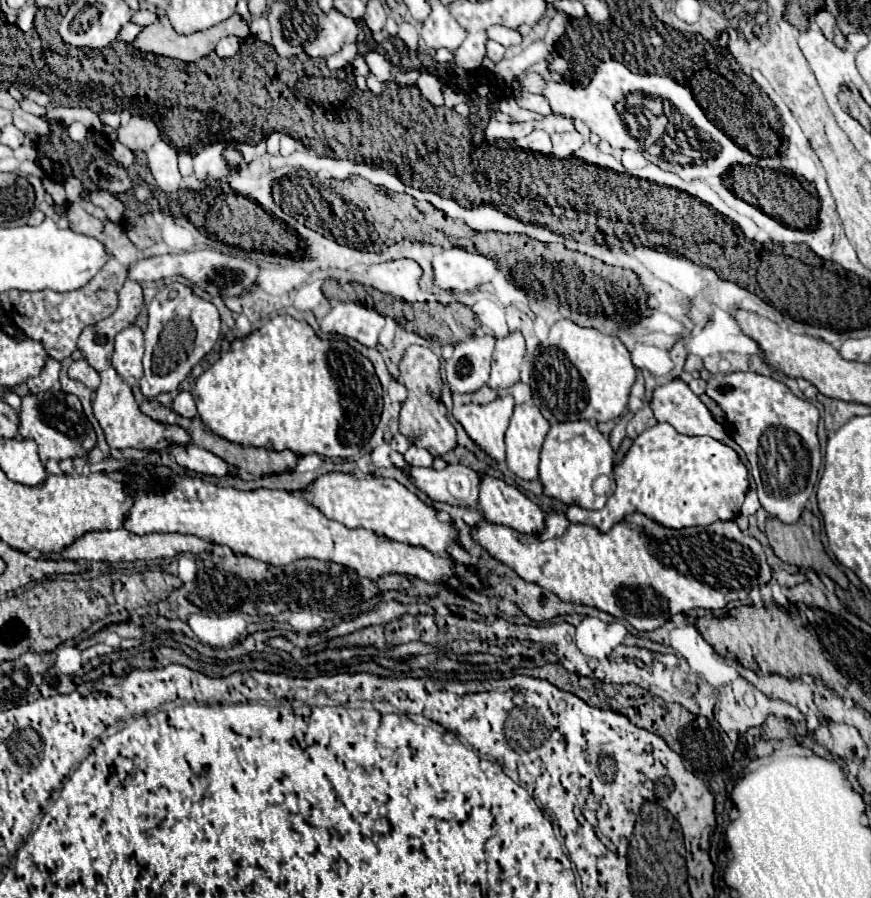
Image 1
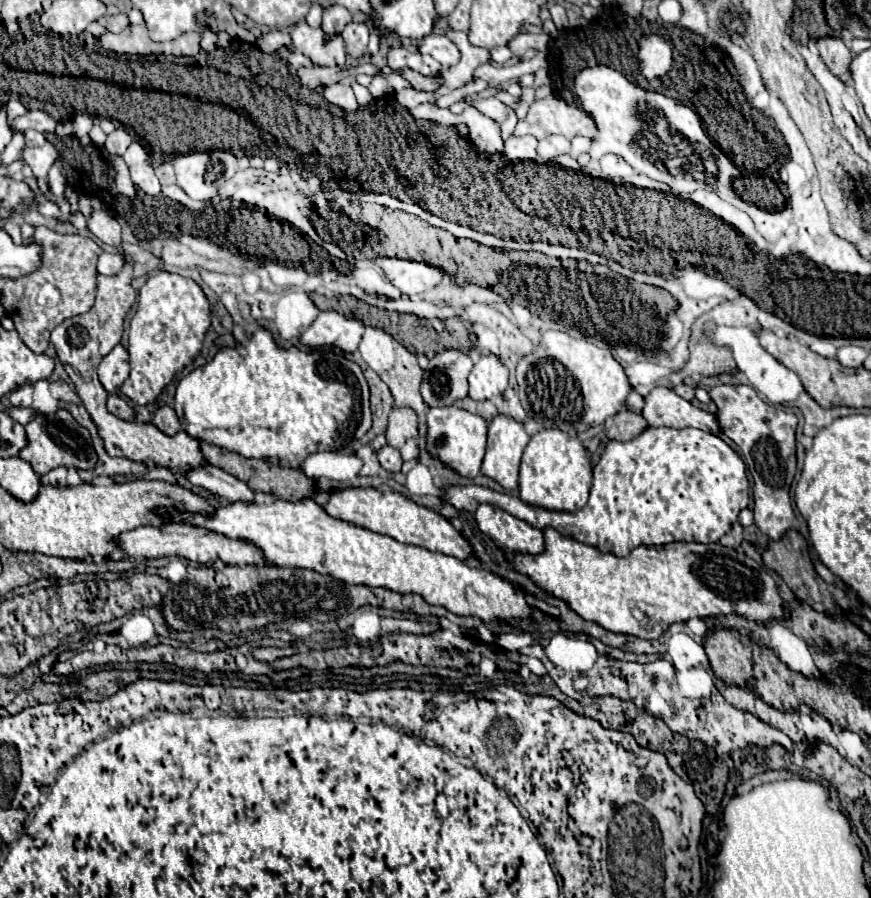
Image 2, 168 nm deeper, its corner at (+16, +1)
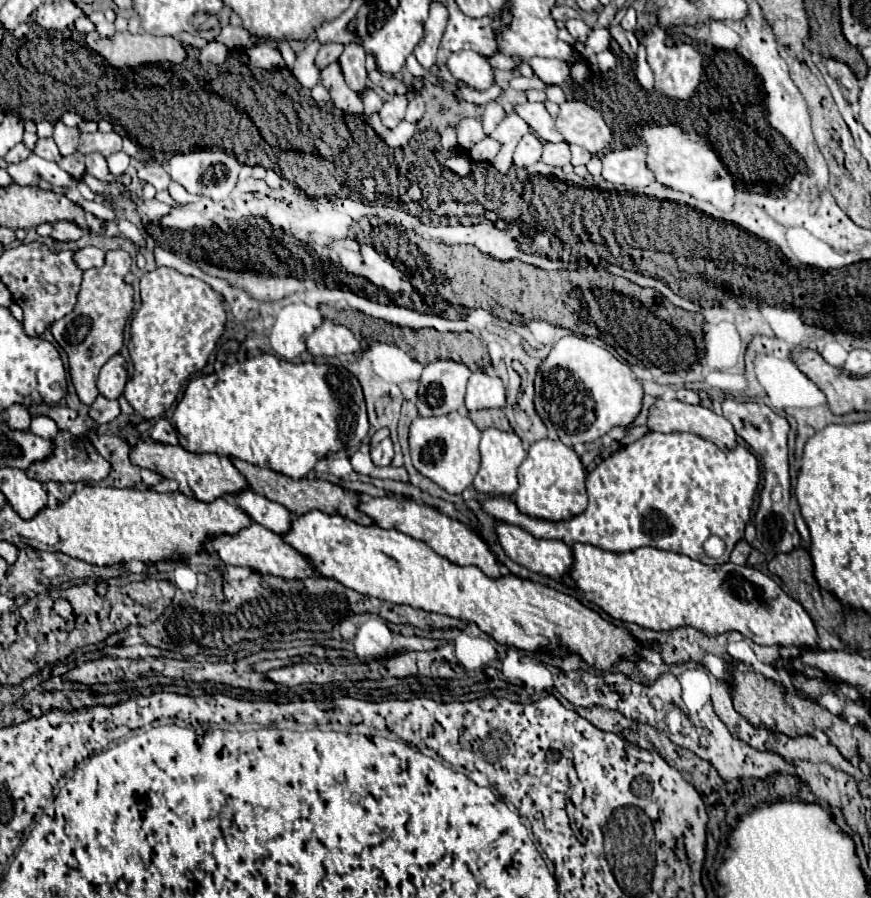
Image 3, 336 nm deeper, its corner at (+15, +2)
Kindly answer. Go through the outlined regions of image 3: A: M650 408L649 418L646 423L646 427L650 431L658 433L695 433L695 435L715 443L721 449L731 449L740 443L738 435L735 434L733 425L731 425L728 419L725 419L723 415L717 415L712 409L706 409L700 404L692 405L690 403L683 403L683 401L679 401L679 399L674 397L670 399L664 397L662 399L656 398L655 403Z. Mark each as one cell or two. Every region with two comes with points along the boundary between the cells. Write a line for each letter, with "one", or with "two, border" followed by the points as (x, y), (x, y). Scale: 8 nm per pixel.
A: one

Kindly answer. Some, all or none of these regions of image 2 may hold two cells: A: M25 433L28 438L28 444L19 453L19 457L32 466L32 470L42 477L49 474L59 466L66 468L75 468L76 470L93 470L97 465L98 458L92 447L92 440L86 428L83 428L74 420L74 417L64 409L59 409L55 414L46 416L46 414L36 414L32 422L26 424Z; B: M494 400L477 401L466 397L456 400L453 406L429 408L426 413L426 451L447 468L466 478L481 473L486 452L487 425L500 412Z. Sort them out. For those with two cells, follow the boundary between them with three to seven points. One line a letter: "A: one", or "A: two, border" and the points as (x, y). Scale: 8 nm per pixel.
A: one
B: two, border (453, 406), (455, 405), (471, 413), (477, 413), (487, 423)

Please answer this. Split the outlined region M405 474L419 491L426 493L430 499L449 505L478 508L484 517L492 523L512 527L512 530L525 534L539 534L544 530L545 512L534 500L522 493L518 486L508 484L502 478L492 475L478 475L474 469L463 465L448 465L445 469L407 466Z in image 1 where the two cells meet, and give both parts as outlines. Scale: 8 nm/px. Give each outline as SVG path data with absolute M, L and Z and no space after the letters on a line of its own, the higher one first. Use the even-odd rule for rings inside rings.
M453 464L436 470L407 466L405 474L419 491L434 501L478 508L479 475L470 467Z
M492 475L479 476L478 509L492 523L512 527L525 534L544 530L545 512L518 486Z

